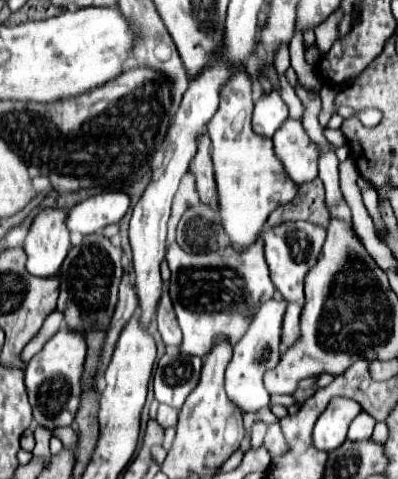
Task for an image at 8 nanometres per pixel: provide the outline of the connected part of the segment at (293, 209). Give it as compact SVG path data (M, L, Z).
M315 178L313 182L301 184L299 192L293 202L279 206L267 220L269 226L291 222L291 220L307 220L313 224L323 226L323 216L329 218L327 208L325 208L325 198L323 198L323 182Z

